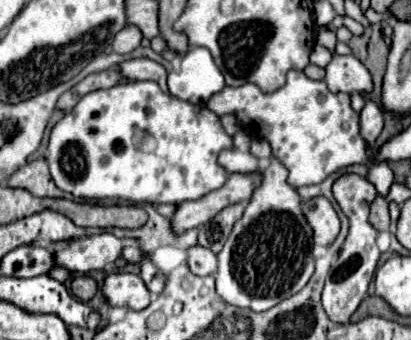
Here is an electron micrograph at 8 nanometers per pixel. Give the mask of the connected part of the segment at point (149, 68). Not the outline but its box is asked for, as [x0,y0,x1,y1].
[120,59,168,93]

